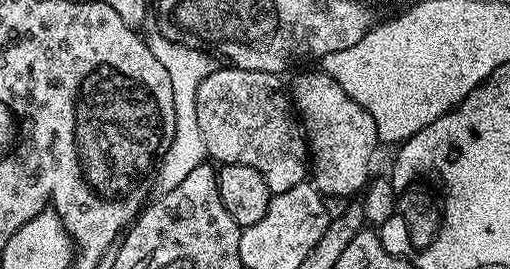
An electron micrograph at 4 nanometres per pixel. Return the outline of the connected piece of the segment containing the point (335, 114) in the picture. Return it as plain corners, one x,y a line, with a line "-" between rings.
320,68
308,70
290,82
290,97
308,139
310,178
316,189
321,195
333,194
343,200
359,195
370,181
372,157
378,147
374,116
358,100
350,100
342,84

